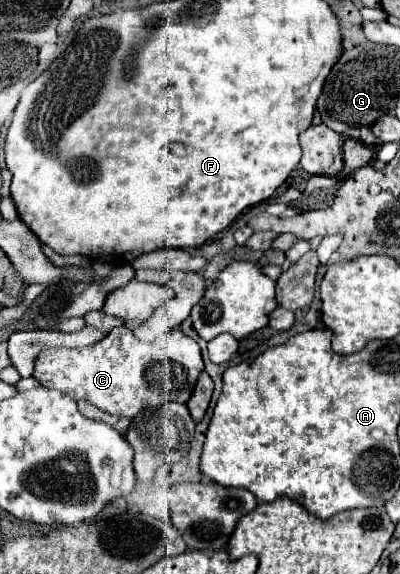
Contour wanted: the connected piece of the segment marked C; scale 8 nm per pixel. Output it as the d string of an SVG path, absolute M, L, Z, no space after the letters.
M116 327L96 345L80 349L46 349L38 355L34 377L48 389L62 391L72 399L86 399L102 411L134 417L146 407L168 401L186 403L204 371L200 347L180 329L168 331L152 343L134 337L130 329Z

